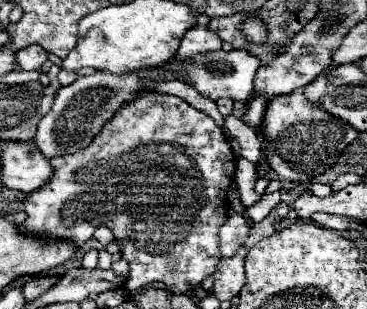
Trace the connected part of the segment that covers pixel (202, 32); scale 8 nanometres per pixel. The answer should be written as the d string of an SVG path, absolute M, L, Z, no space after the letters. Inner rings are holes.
M193 27L193 29L187 31L187 35L183 37L177 55L189 59L191 55L205 53L205 51L209 51L209 49L213 49L213 51L221 49L221 39L219 39L219 35L215 35L209 27Z

